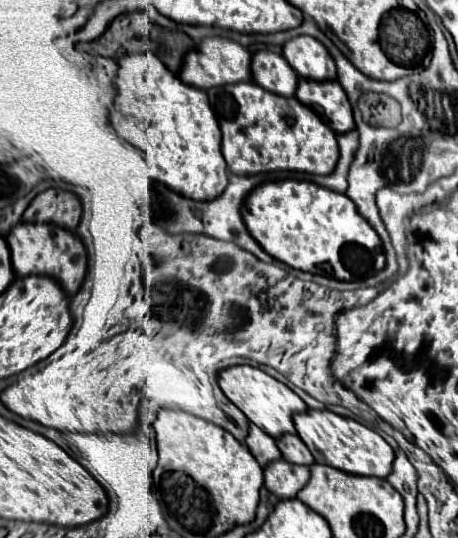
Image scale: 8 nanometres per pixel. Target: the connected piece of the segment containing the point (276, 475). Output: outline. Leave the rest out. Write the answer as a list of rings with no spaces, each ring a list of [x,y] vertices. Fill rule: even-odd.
[[[286,460],[270,462],[264,468],[264,486],[280,500],[296,498],[298,490],[306,486],[308,478],[310,478],[308,466],[296,466]]]

